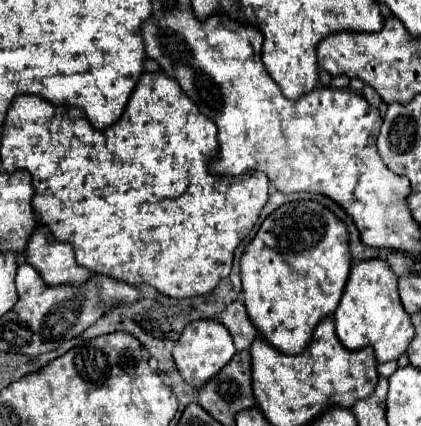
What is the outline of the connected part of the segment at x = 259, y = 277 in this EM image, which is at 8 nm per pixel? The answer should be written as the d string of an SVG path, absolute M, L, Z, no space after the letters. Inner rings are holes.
M315 201L285 203L269 215L241 257L247 315L259 335L285 355L307 349L317 323L335 313L349 279L347 227Z

